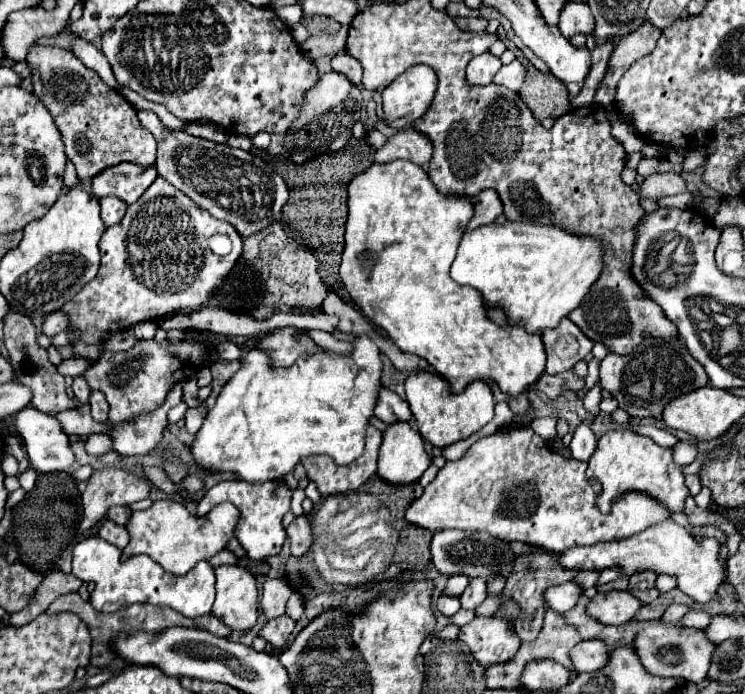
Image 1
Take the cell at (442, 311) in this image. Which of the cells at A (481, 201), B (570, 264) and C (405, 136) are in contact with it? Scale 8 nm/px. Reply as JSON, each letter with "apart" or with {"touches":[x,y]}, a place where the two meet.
{"A":{"touches":[471,214]},"B":{"touches":[461,283]},"C":{"touches":[403,160]}}

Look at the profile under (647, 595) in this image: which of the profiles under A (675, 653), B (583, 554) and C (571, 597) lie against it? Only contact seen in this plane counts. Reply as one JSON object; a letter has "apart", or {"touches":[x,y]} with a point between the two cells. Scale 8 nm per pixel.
{"A":"apart","B":{"touches":[643,571]},"C":"apart"}

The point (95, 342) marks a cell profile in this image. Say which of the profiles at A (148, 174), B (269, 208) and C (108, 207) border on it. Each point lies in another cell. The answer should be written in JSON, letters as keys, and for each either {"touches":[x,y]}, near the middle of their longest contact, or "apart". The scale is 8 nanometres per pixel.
{"A":{"touches":[144,191]},"B":{"touches":[200,206]},"C":{"touches":[120,220]}}

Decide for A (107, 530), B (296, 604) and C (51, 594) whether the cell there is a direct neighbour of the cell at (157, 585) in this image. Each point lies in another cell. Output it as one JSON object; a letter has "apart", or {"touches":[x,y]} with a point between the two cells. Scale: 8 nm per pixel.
{"A":{"touches":[108,542]},"B":"apart","C":{"touches":[77,577]}}

